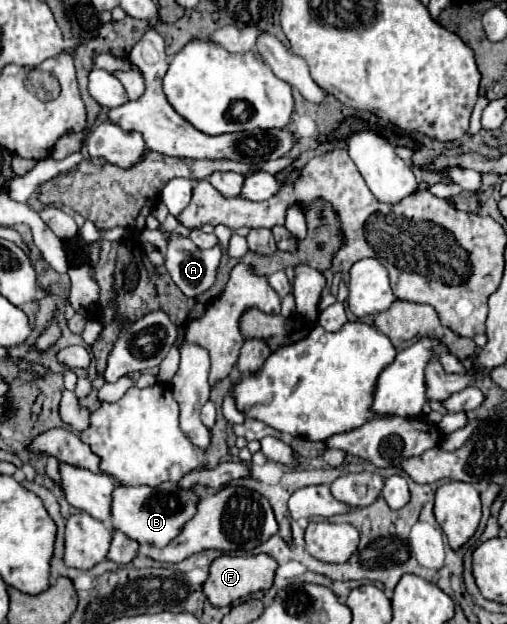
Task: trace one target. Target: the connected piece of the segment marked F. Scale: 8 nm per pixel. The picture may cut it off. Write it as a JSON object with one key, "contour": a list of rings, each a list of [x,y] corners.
{"contour":[[[260,553],[260,555],[254,555],[254,557],[222,555],[222,557],[214,559],[214,563],[210,565],[210,577],[204,583],[204,595],[210,599],[210,603],[214,607],[232,605],[236,599],[242,599],[250,593],[270,589],[272,583],[274,583],[276,569],[278,569],[278,563],[272,557],[268,557],[266,553]]]}

